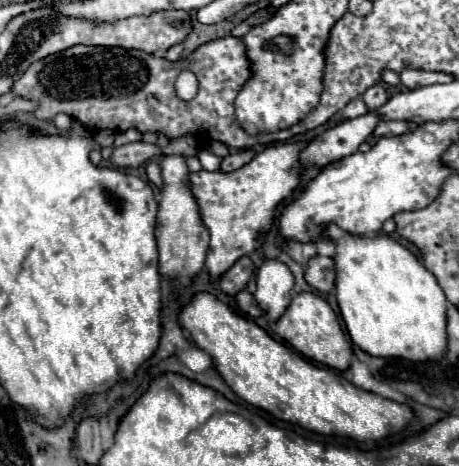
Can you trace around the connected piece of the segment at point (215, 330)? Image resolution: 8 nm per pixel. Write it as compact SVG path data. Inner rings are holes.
M206 292L196 294L194 300L182 310L180 322L190 332L196 346L212 356L216 370L222 374L224 380L228 380L228 386L232 386L232 390L242 400L256 408L266 410L278 420L300 424L300 428L310 430L310 432L326 432L326 436L330 436L330 434L348 436L358 442L384 440L386 436L402 432L402 426L410 424L410 408L406 404L398 404L398 402L386 400L378 394L356 388L344 376L340 382L340 374L336 370L330 370L330 368L324 370L322 366L306 362L304 358L294 354L282 342L276 342L274 338L270 338L260 326L256 326L248 318L234 314L226 304L222 304L212 294L206 294Z

